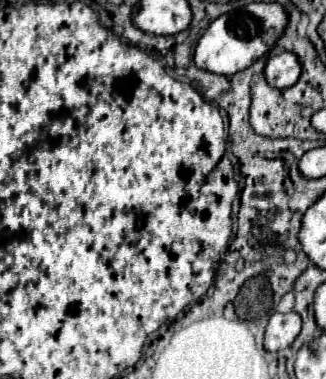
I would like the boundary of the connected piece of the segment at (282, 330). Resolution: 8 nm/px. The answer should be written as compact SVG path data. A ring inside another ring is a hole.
M296 312L272 314L266 326L266 334L264 334L264 348L268 352L290 348L296 336L300 334L300 326L302 326L302 320L300 320L300 314Z

